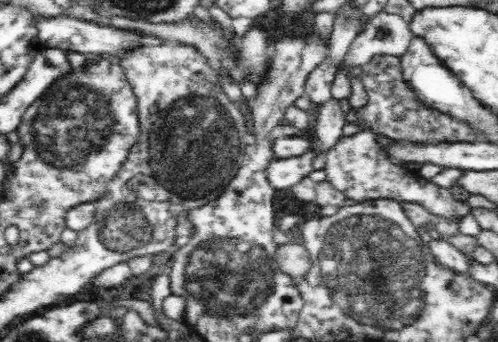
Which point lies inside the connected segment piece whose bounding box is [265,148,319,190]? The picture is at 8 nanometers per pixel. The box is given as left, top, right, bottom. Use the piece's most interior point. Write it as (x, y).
(282, 173)

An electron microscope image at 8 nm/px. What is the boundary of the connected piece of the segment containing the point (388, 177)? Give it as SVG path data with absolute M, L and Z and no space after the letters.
M368 130L343 135L342 140L328 149L324 170L331 185L355 202L375 197L386 197L401 203L416 202L444 219L460 220L470 213L470 205L456 199L451 189L442 188L432 180L420 177L418 171L414 172L382 153L377 136Z

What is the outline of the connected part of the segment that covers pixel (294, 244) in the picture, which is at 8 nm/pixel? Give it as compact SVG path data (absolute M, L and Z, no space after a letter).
M291 241L277 248L276 266L295 279L303 276L312 268L308 249L301 241Z

